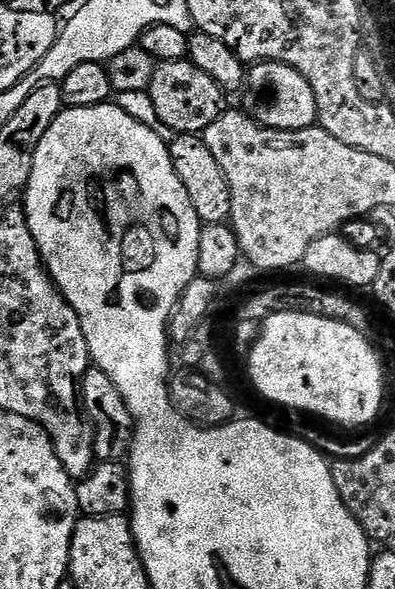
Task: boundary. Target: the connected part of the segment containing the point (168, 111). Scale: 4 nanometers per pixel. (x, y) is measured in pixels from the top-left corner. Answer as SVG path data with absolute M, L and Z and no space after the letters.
M186 58L158 62L152 72L152 84L148 93L152 96L156 116L160 116L160 120L164 120L164 124L168 124L168 128L172 128L172 132L177 134L201 136L208 124L212 124L212 120L222 115L227 105L227 95L220 88L220 84L216 84L212 76L207 76Z

